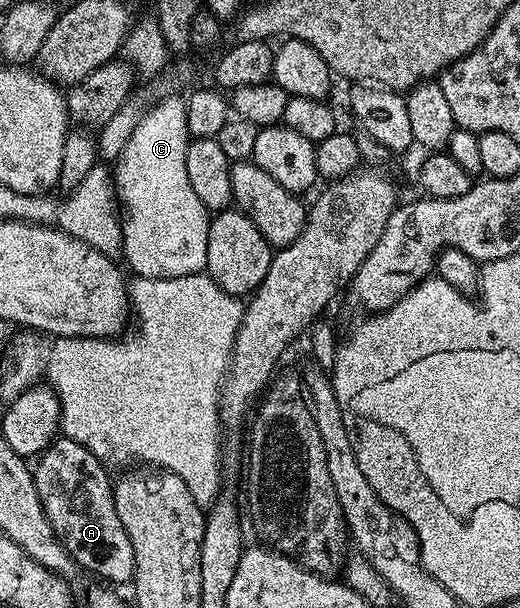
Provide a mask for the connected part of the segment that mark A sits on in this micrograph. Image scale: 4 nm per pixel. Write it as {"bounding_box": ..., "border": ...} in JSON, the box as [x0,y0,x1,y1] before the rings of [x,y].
{"bounding_box":[33,435,135,586],"border":[[[61,435],[53,444],[36,458],[33,469],[33,483],[37,495],[43,505],[43,511],[55,531],[55,535],[63,543],[63,547],[73,556],[74,562],[101,577],[106,577],[114,586],[132,582],[135,571],[135,555],[131,551],[131,539],[127,539],[127,531],[123,531],[123,523],[119,523],[119,511],[115,511],[113,498],[114,482],[109,481],[110,470],[106,462],[100,461],[94,453],[87,451],[70,437]]]}

